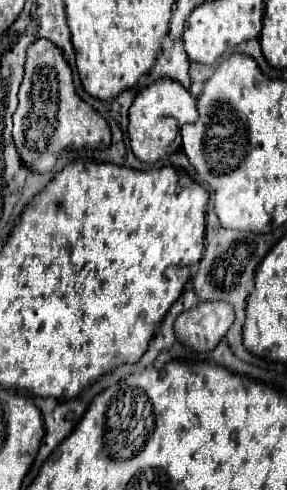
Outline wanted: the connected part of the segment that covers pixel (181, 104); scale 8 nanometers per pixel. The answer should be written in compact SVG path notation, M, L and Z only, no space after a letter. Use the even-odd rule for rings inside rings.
M170 78L156 80L148 88L144 88L134 104L130 106L130 146L140 162L156 162L162 156L168 156L180 148L180 128L188 122L198 120L196 98L178 82Z

